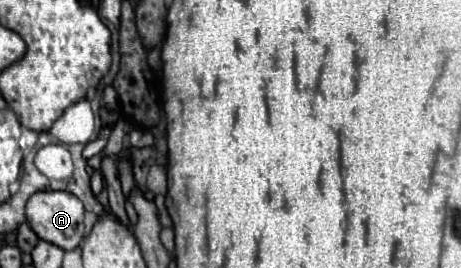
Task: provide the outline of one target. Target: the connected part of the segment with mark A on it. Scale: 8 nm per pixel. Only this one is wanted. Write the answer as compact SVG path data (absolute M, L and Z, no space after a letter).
M41 191L41 193L31 195L27 201L25 215L27 215L31 229L35 231L35 235L39 239L49 241L49 243L61 247L63 251L73 251L83 239L85 209L83 209L83 203L67 191Z

